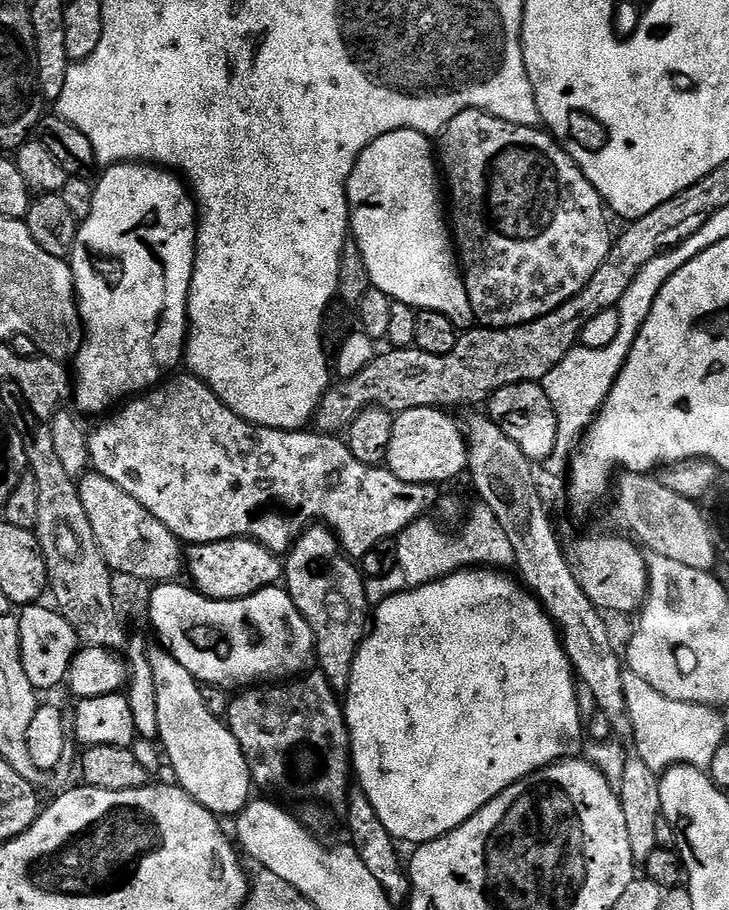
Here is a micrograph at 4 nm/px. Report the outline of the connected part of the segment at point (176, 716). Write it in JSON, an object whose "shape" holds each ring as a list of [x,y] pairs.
{"shape":[[[160,646],[157,649],[157,652],[156,649],[149,651],[148,657],[154,666],[154,686],[158,686],[158,730],[160,731],[158,744],[166,757],[166,762],[174,766],[178,774],[179,787],[183,788],[186,794],[190,794],[194,802],[198,802],[218,818],[239,817],[254,796],[252,771],[248,768],[246,758],[242,754],[242,746],[238,738],[234,738],[234,734],[228,729],[227,723],[206,710],[200,693],[201,685],[192,677],[190,670],[186,670],[182,662],[173,658],[167,648]]]}

